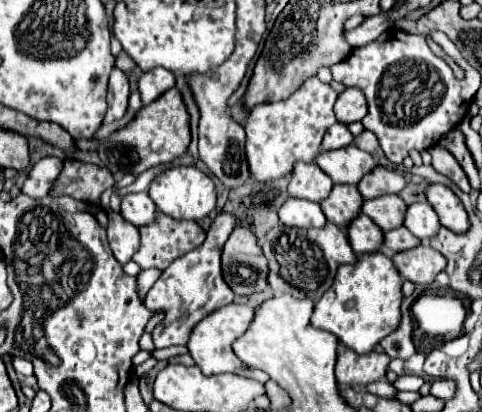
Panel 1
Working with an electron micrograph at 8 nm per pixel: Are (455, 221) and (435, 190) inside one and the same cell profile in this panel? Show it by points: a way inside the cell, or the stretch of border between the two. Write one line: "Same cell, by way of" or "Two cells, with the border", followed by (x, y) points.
Same cell, by way of (454, 221)

